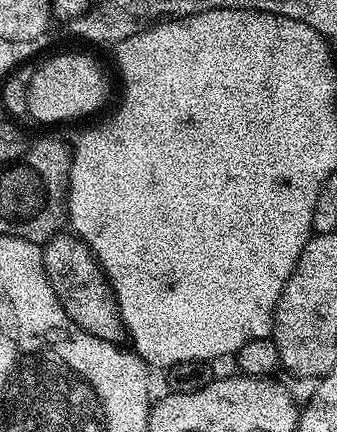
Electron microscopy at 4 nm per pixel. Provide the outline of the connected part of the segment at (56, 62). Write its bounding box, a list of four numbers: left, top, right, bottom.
[27,54,105,122]

